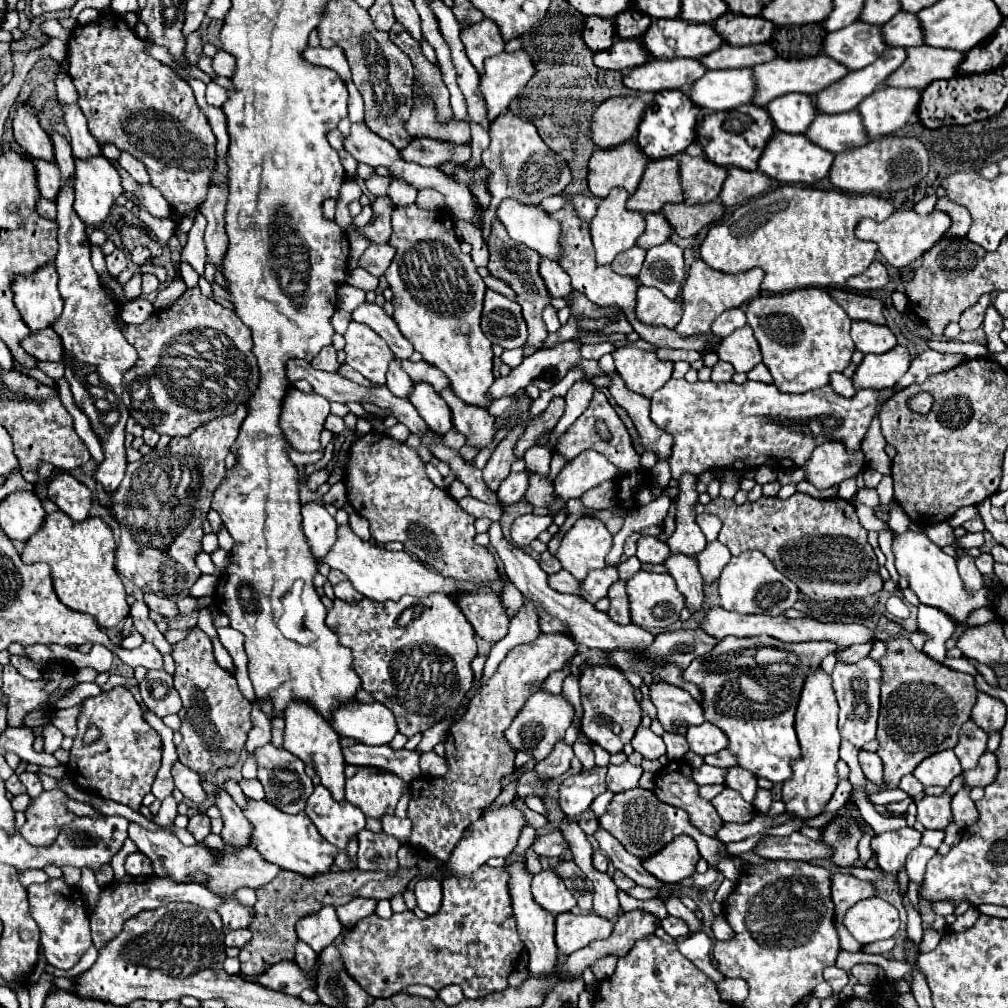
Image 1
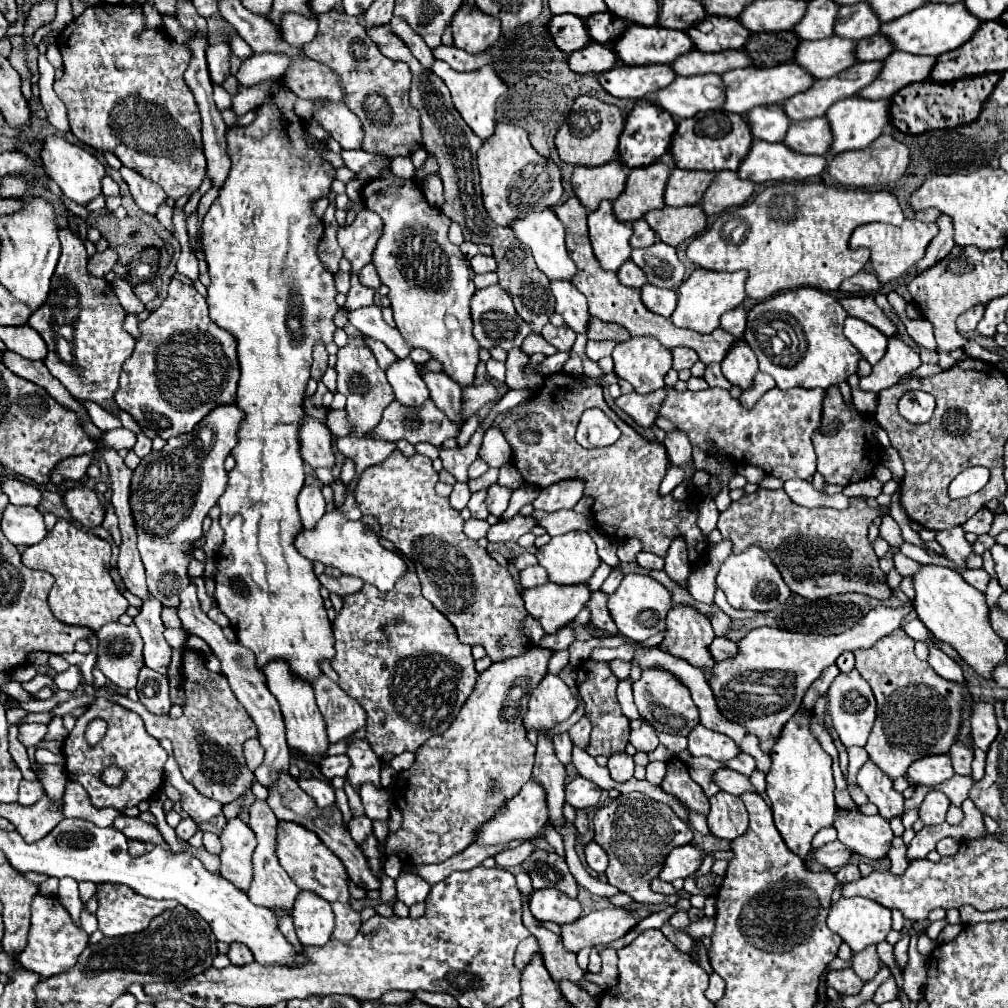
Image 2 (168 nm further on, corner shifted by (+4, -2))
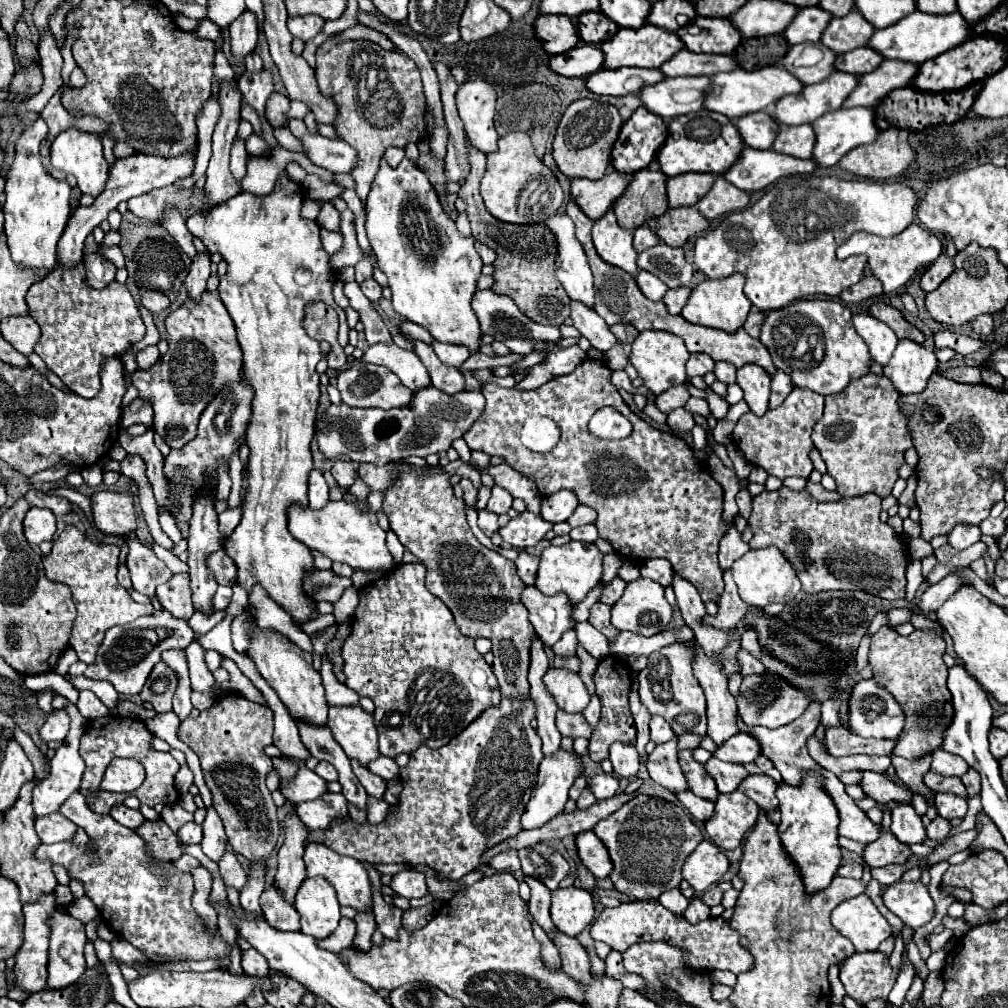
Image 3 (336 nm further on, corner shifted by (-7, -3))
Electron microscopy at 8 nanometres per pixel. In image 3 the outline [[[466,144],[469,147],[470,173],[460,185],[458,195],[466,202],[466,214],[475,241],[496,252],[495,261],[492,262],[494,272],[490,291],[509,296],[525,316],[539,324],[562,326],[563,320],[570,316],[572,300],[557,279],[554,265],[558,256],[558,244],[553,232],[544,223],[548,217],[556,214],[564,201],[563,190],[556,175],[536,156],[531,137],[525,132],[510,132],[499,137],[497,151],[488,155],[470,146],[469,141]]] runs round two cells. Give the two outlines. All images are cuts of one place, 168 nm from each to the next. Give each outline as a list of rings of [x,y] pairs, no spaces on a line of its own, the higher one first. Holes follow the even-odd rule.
[[[517,131],[499,137],[498,149],[486,155],[485,175],[480,183],[487,212],[501,222],[538,224],[552,217],[563,204],[563,190],[556,175],[536,156],[531,137]]]
[[[466,141],[466,144],[469,147],[470,173],[460,185],[458,195],[466,202],[466,214],[469,216],[475,241],[496,252],[495,261],[492,262],[494,272],[490,291],[509,296],[525,316],[539,324],[562,326],[563,320],[570,316],[572,300],[556,276],[554,265],[558,256],[558,244],[553,232],[546,228],[544,222],[524,225],[501,222],[487,212],[480,194],[480,183],[486,169],[486,155],[470,146],[469,141]]]

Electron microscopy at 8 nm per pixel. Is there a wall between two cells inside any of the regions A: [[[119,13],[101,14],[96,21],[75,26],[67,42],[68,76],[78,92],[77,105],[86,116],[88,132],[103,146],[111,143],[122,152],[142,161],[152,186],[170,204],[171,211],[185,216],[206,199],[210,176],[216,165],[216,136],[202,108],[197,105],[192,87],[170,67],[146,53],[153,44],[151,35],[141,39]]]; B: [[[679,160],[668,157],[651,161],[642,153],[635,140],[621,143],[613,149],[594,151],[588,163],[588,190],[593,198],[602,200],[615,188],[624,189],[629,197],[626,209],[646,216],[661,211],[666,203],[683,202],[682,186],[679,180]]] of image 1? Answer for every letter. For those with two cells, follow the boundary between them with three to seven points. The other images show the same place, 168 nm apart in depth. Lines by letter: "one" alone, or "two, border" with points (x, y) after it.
A: one
B: two, border (649, 160), (643, 169), (635, 190), (629, 195)

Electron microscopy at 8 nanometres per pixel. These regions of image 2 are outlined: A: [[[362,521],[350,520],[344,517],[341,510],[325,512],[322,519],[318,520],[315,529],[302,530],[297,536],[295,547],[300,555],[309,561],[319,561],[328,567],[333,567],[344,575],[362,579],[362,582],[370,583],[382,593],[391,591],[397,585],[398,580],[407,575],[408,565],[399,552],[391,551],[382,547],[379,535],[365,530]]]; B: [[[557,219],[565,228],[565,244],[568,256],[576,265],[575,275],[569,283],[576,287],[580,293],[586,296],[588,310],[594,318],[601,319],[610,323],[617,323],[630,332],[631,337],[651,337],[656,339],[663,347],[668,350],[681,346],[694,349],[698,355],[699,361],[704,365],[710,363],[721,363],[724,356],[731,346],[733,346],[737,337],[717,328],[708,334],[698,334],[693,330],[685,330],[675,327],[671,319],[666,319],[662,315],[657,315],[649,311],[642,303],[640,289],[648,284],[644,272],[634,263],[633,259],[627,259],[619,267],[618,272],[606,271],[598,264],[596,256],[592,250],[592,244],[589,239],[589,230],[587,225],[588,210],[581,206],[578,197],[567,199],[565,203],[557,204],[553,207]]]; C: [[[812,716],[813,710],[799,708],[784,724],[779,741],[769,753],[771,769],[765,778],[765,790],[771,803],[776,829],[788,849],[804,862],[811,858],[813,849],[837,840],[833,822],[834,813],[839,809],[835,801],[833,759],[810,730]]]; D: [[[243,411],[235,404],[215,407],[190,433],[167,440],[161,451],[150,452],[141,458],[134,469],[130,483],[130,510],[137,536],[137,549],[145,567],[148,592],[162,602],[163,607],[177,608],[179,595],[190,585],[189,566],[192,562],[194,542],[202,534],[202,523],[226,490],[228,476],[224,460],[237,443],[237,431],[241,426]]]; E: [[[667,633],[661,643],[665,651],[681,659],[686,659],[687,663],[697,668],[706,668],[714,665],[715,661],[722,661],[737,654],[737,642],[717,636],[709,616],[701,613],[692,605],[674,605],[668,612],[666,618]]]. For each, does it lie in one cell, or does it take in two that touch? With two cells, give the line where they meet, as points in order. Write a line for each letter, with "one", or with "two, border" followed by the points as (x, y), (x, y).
A: one
B: two, border (616, 272), (616, 277), (623, 284), (639, 289)
C: two, border (832, 826), (823, 827), (811, 839), (810, 844), (813, 848)
D: one
E: two, border (716, 635), (707, 647), (707, 651), (715, 660)

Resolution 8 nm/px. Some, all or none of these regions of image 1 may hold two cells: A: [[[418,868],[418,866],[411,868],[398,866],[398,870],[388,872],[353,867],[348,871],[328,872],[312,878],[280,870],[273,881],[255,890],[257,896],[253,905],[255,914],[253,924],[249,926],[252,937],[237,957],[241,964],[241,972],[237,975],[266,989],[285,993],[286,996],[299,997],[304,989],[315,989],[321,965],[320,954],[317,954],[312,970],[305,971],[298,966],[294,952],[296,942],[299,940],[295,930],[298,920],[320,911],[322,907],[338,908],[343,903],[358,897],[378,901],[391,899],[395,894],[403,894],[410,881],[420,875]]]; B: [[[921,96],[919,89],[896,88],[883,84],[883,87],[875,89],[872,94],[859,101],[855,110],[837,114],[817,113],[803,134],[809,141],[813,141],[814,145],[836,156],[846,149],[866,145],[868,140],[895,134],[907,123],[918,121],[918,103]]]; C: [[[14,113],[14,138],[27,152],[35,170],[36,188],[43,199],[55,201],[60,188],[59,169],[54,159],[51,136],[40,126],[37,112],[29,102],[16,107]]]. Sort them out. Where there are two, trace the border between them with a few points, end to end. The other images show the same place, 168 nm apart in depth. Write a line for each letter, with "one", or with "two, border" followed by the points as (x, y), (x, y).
A: two, border (294, 959), (275, 961), (254, 975), (241, 972)
B: two, border (854, 111), (861, 118), (862, 129), (867, 140)
C: two, border (29, 156), (41, 157), (44, 160), (54, 162)

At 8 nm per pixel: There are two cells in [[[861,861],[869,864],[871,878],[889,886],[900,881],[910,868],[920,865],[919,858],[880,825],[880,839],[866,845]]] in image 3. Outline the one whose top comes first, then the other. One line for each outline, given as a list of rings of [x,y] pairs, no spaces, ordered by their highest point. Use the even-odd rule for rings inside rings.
[[[880,825],[880,839],[866,845],[861,861],[869,864],[870,868],[898,864],[904,866],[912,859],[914,853],[907,845],[901,844],[891,832]]]
[[[912,856],[912,859],[904,866],[898,864],[889,864],[888,866],[871,868],[871,878],[877,880],[879,884],[889,886],[897,881],[900,881],[903,874],[910,868],[920,865],[919,858]]]

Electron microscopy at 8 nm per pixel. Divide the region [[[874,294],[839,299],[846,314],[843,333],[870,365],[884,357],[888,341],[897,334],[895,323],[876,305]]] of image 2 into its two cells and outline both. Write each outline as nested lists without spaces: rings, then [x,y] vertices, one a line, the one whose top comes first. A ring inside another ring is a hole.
[[[874,294],[852,295],[839,299],[839,302],[850,317],[865,321],[889,338],[895,336],[897,334],[895,323],[876,305],[874,297]]]
[[[848,316],[845,319],[843,333],[870,365],[878,364],[878,361],[884,357],[889,337],[872,325]]]

